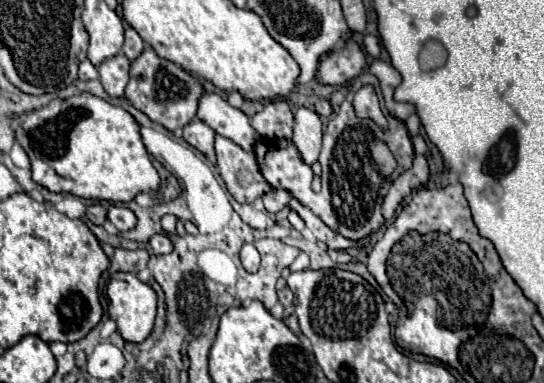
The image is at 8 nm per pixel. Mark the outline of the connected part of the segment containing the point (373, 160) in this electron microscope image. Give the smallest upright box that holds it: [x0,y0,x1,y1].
[294,100,398,240]

